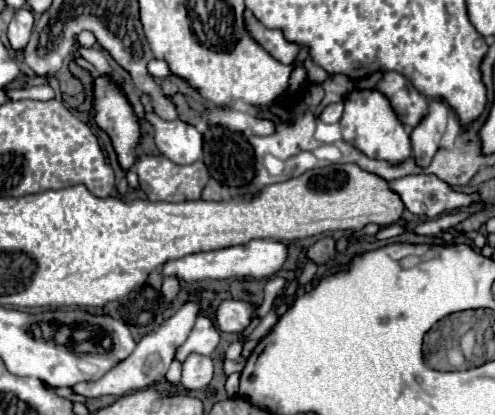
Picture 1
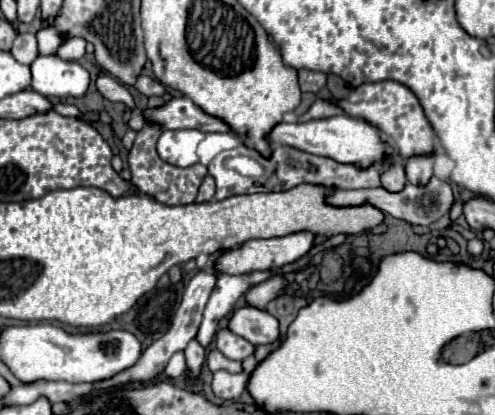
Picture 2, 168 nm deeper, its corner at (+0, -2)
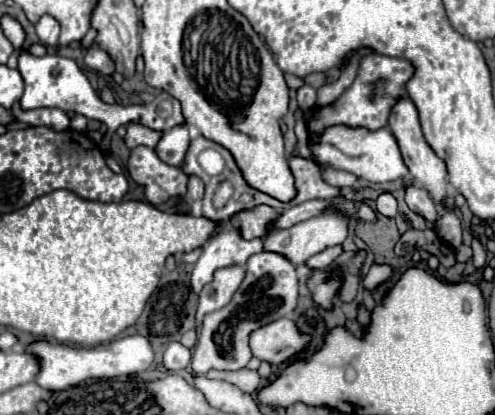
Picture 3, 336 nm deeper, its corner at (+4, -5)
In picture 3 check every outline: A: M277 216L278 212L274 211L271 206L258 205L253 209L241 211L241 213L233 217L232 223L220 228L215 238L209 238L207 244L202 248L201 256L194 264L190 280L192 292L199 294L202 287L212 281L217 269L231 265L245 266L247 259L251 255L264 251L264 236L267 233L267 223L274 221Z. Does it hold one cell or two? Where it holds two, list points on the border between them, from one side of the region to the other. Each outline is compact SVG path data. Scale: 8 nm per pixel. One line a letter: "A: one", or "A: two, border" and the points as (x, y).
A: two, border (232, 223), (238, 227), (239, 232), (245, 238), (263, 237)

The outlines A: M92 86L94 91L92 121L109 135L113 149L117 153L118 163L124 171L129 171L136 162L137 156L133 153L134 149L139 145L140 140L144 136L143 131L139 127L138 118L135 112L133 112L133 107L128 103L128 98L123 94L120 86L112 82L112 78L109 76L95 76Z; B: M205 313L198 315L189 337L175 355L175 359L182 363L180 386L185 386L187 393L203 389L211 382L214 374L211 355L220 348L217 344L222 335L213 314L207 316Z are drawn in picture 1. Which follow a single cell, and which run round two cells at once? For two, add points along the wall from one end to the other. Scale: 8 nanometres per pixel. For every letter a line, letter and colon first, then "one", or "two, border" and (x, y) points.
A: one
B: two, border (210, 356), (191, 352), (181, 362)

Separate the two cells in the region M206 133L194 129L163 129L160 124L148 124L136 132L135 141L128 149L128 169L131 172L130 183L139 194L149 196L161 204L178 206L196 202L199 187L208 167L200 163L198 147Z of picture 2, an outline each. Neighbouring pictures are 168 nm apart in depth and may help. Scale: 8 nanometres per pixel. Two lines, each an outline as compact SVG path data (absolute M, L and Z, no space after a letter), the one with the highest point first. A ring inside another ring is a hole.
M145 123L145 126L136 132L135 141L131 149L128 149L128 169L132 175L130 183L136 187L139 194L149 196L161 204L167 206L192 204L196 202L199 187L205 176L208 176L208 167L203 163L197 163L187 168L179 168L164 162L156 149L158 138L163 130L160 124Z
M164 129L156 145L157 153L164 162L179 168L200 163L198 147L206 133L194 129Z

